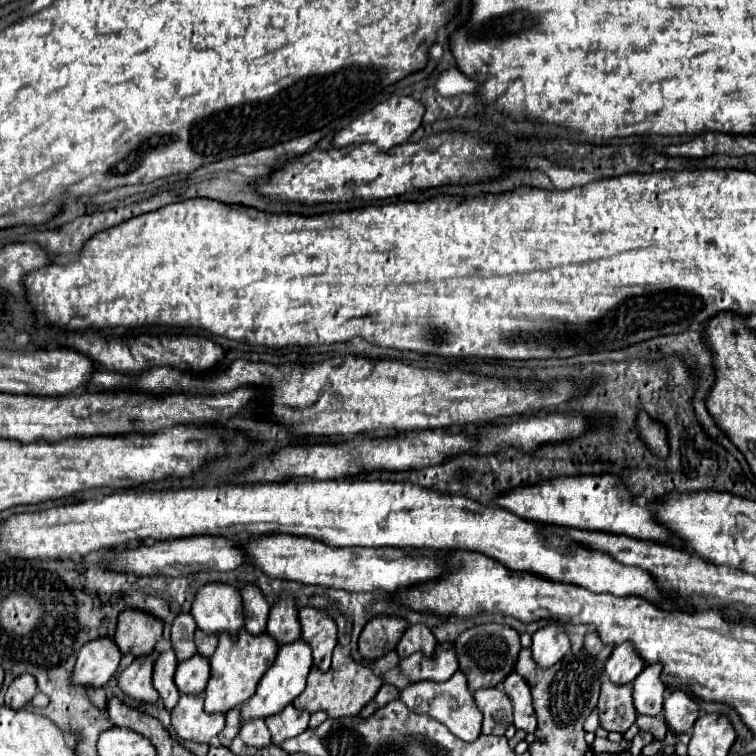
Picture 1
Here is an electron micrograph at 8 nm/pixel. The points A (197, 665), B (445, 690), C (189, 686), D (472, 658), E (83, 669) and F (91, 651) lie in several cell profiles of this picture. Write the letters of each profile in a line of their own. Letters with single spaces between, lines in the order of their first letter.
A C
B
D
E F

